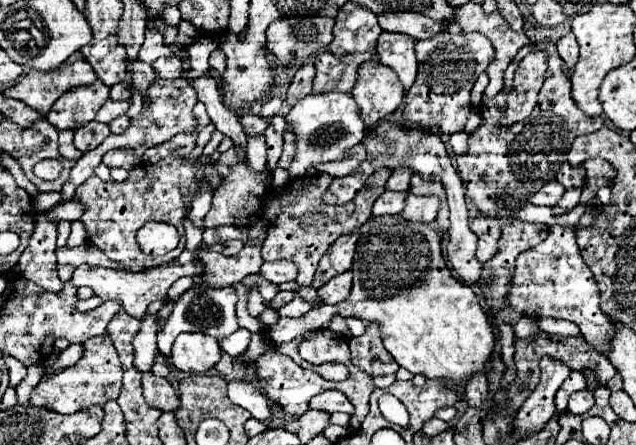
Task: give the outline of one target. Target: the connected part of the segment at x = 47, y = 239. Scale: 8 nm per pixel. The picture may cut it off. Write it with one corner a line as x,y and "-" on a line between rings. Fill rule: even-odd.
40,213
30,243
18,261
20,275
48,291
58,291
62,285
56,273
56,225
58,219
50,219
48,213

